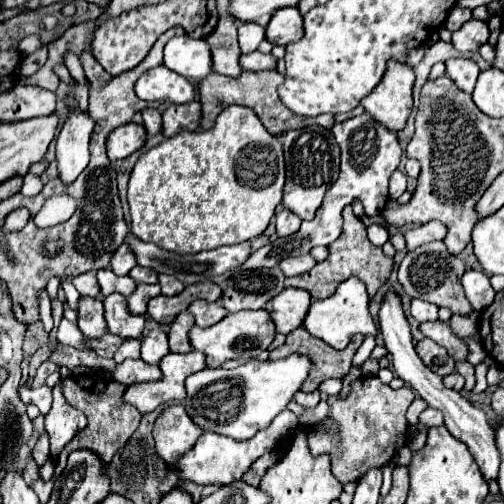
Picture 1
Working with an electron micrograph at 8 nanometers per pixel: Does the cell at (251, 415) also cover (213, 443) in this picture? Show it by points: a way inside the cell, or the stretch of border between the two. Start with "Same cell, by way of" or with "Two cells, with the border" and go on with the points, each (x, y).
Two cells, with the border (203, 431), (211, 430), (216, 432), (216, 434), (223, 434), (236, 440), (246, 441), (251, 440), (260, 430), (267, 427)

